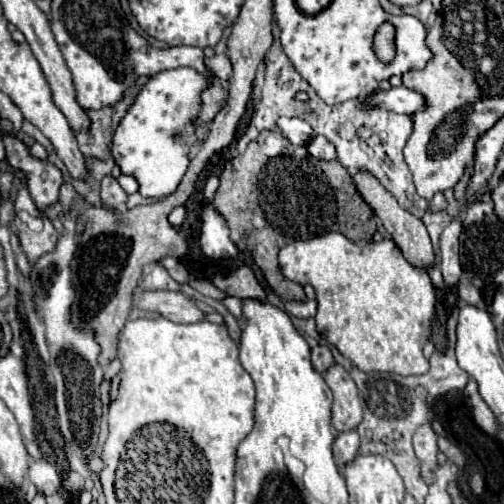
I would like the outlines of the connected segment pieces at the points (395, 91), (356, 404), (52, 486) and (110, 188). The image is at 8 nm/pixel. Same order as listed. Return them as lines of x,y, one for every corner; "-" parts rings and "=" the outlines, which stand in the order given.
404,85
400,87
390,87
388,91
380,91
380,93
372,93
368,97
368,101
372,105
384,107
388,111
394,113
404,113
404,115
414,115
418,111
422,111
426,107
426,99
424,95
420,95
414,89
408,89
=
334,363
324,371
324,379
334,395
334,401
332,401
334,429
338,433
356,429
356,425
362,421
362,405
360,405
360,395
354,379
338,363
=
38,459
38,461
32,461
30,463
30,469
28,469
28,479
38,487
38,491
42,491
44,495
52,495
58,491
60,487
60,477
56,473
56,469
44,461
44,459
=
106,175
102,179
102,203
106,207
114,207
114,209
124,209
124,203
126,203
126,193
124,189
118,185
118,181
112,177
112,175

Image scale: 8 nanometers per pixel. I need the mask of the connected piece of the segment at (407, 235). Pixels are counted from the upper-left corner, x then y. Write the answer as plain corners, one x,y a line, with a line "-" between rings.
360,169
360,171
356,171
356,173
352,175
352,181
354,181
358,193
362,195
362,199
370,205
370,209
378,215
378,219
382,221
382,225
386,227
386,231
392,235
392,239
396,241
396,245
400,247
400,251
404,253
404,257
406,257
412,265
428,267
428,265
434,261
434,251
432,251
432,243
430,243
430,237
428,237
428,231
426,231
424,223
422,223
418,217
414,217
414,215
410,215
408,211
404,211
404,209
398,205
398,201
392,197
392,193
388,193
388,191
384,189
384,185
380,185
380,181
378,181
372,173

